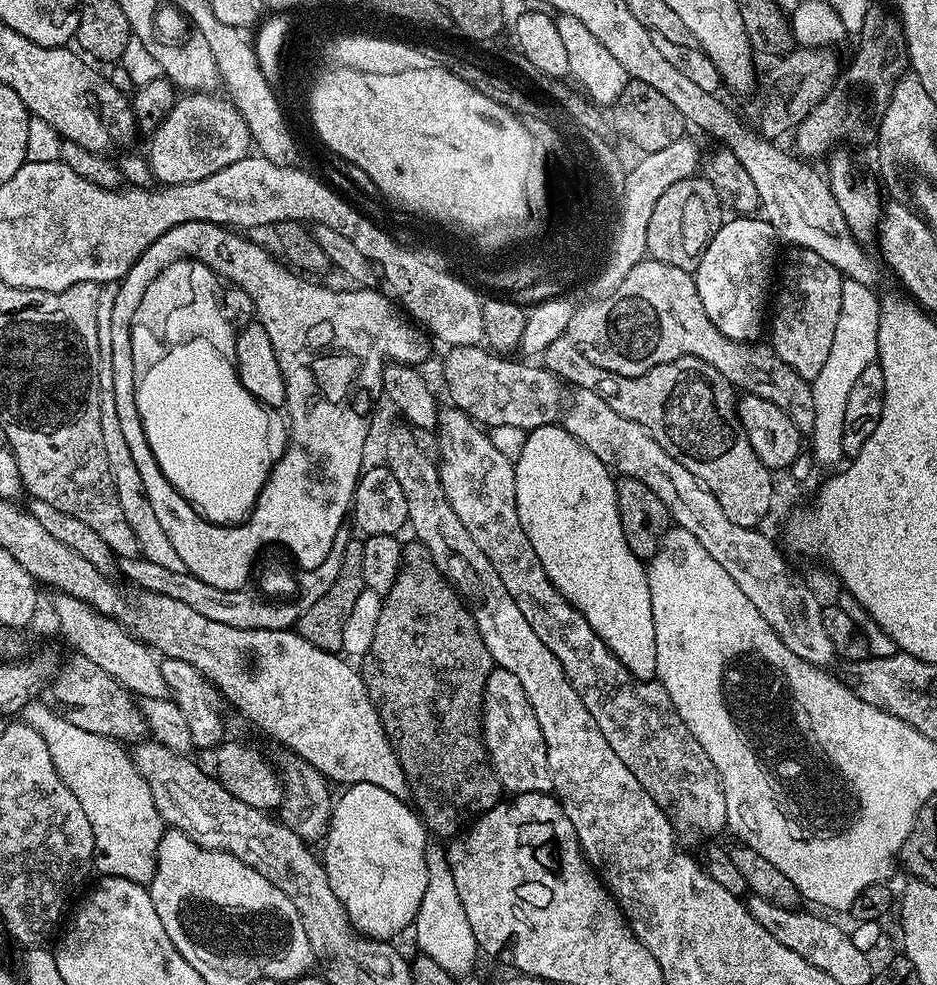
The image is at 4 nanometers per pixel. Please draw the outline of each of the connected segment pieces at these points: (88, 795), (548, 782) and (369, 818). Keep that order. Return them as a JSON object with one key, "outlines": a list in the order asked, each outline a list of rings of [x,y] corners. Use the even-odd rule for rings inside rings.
{"outlines":[[[[33,698],[22,709],[23,723],[28,724],[38,734],[42,734],[42,742],[50,749],[50,758],[54,758],[54,770],[70,786],[74,798],[82,802],[82,810],[86,818],[90,818],[90,826],[94,830],[94,850],[96,858],[94,868],[100,876],[117,876],[130,882],[147,885],[156,869],[156,855],[160,840],[165,834],[166,825],[158,814],[158,806],[154,806],[154,794],[136,769],[129,749],[121,741],[111,740],[102,734],[90,734],[90,730],[81,730],[74,722],[66,722],[43,699]]],[[[493,667],[486,678],[484,711],[482,713],[484,744],[488,747],[488,759],[500,780],[501,789],[509,793],[552,792],[552,779],[546,758],[546,742],[534,718],[534,710],[522,690],[522,682],[510,670]]],[[[353,784],[345,787],[344,792],[335,801],[332,809],[332,818],[328,822],[328,831],[323,837],[324,852],[322,851],[322,863],[326,870],[326,878],[330,882],[330,890],[334,890],[334,894],[338,894],[338,898],[342,902],[342,906],[346,910],[346,914],[350,918],[350,922],[355,926],[356,931],[362,936],[369,936],[371,940],[391,941],[392,936],[399,934],[403,928],[411,929],[413,927],[416,915],[420,909],[422,902],[422,894],[426,894],[426,878],[428,871],[426,870],[426,858],[424,852],[430,843],[429,833],[426,831],[421,817],[405,801],[394,798],[394,794],[386,794],[386,790],[382,790],[382,786],[374,786],[373,784]]]]}

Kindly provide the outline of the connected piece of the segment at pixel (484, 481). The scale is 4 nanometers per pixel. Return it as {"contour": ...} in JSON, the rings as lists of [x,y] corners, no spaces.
{"contour":[[[441,407],[438,435],[440,481],[454,514],[462,518],[470,538],[478,542],[482,554],[490,558],[490,566],[498,570],[502,586],[510,590],[510,598],[518,602],[518,610],[522,610],[534,634],[558,658],[570,686],[578,690],[582,706],[590,710],[602,738],[610,742],[610,750],[626,762],[626,770],[642,782],[646,794],[668,813],[673,825],[696,836],[716,836],[725,831],[728,819],[718,770],[714,770],[714,762],[706,758],[694,734],[686,730],[686,722],[674,710],[670,694],[659,680],[639,680],[630,674],[542,570],[542,562],[538,562],[538,554],[534,554],[534,546],[530,546],[530,538],[518,522],[513,461],[495,449],[487,431],[461,408]]]}

